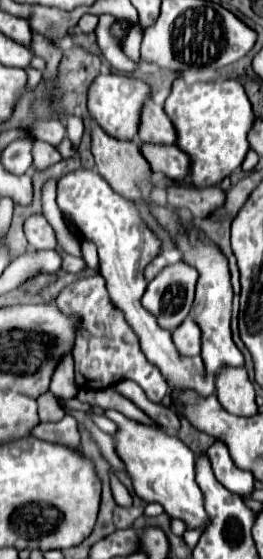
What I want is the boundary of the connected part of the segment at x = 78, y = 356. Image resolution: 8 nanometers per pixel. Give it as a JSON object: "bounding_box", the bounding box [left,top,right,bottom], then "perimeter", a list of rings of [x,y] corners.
{"bounding_box":[56,275,168,403],"perimeter":[[[102,275],[86,277],[72,283],[60,293],[56,303],[64,313],[80,315],[80,325],[78,325],[76,345],[74,345],[76,383],[80,389],[106,389],[112,385],[112,381],[130,379],[130,381],[136,381],[146,391],[152,403],[162,403],[162,399],[168,393],[166,379],[162,377],[158,367],[152,367],[146,355],[142,355],[138,335],[134,335],[122,311],[114,307]]]}

